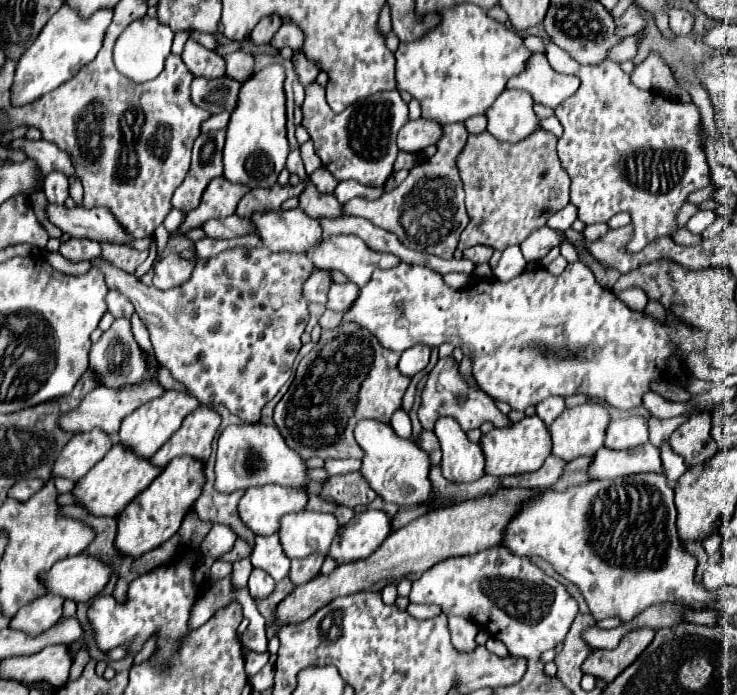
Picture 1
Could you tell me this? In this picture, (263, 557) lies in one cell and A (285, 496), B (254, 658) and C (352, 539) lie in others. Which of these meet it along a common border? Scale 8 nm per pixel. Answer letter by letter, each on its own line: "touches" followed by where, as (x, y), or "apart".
A: touches (267, 534)
B: apart
C: apart

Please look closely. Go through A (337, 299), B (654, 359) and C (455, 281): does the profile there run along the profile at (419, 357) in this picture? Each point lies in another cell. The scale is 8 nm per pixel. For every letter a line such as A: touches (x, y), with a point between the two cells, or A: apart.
A: apart
B: touches (418, 344)
C: apart

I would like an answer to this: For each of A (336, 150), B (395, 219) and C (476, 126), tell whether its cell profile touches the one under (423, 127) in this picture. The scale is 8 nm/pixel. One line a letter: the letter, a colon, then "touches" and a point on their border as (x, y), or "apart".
A: touches (398, 133)
B: touches (441, 136)
C: apart

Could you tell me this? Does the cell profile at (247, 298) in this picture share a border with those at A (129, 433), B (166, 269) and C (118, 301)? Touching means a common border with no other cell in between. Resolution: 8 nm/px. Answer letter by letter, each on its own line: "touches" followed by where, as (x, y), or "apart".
A: touches (195, 399)
B: touches (179, 284)
C: touches (126, 298)

